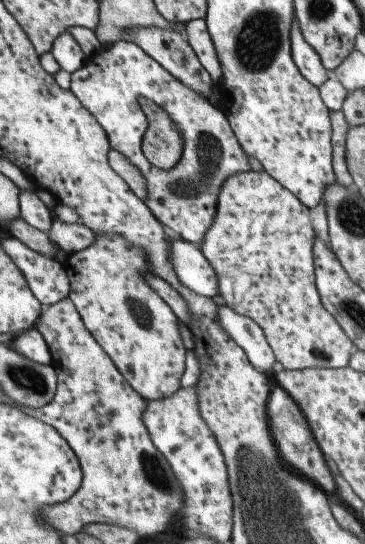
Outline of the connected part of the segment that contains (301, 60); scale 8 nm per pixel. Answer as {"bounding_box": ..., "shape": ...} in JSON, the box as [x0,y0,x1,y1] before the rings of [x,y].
{"bounding_box":[291,17,325,87],"shape":[[[294,17],[291,29],[291,52],[294,56],[295,64],[298,65],[302,75],[316,87],[322,86],[325,82],[325,71],[319,63],[319,53],[306,41],[302,33],[302,25],[299,19]]]}

